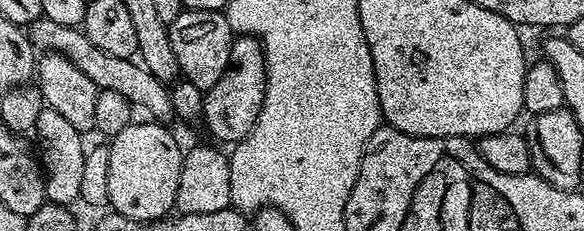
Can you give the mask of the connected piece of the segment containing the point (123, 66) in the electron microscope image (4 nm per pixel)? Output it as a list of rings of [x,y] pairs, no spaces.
[[[41,17],[30,23],[29,38],[32,47],[40,52],[58,53],[69,57],[69,61],[73,61],[73,65],[77,65],[77,69],[81,69],[81,73],[85,73],[85,77],[93,81],[93,85],[97,85],[101,91],[113,89],[113,93],[121,93],[121,97],[125,97],[132,108],[139,110],[140,107],[141,110],[148,111],[151,114],[148,116],[154,122],[167,125],[170,124],[170,119],[173,119],[175,110],[171,104],[168,84],[157,81],[157,77],[153,77],[153,73],[145,70],[143,64],[134,58],[122,59],[105,53],[97,45],[93,45],[93,41],[83,29],[69,25],[57,25],[56,22]]]

